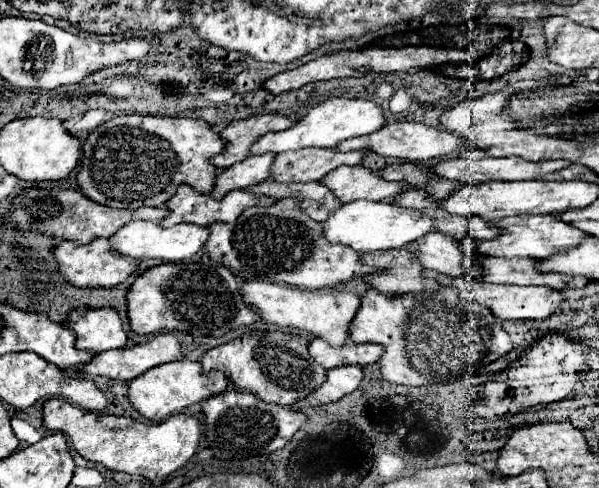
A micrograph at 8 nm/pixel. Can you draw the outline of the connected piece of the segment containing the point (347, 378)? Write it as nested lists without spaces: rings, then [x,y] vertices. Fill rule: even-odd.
[[[359,366],[333,368],[327,372],[327,380],[315,392],[311,392],[311,396],[307,396],[305,400],[299,400],[299,404],[293,404],[291,408],[301,410],[303,406],[321,406],[321,404],[335,402],[345,394],[351,394],[353,390],[357,390],[361,380],[363,380],[363,370]]]

